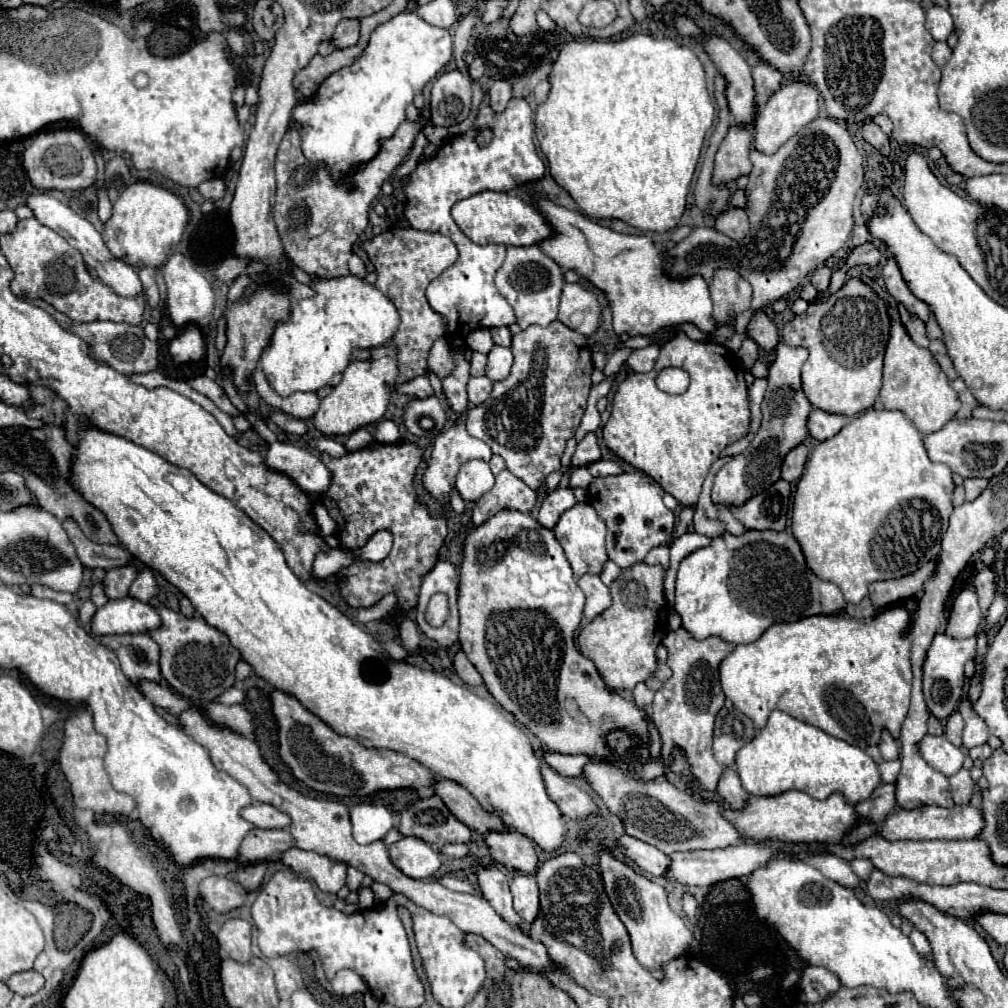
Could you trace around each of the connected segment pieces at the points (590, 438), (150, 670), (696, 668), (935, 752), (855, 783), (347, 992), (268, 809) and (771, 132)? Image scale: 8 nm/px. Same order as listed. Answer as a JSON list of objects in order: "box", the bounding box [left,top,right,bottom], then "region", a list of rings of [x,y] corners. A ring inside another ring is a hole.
[{"box":[571,432,601,466],"region":[[[587,432],[585,438],[577,444],[577,450],[573,454],[571,466],[585,466],[585,464],[595,462],[597,458],[601,458],[601,450],[599,450],[599,444],[597,444],[597,436],[593,432]]]},{"box":[101,634,163,684],"region":[[[149,634],[103,636],[101,644],[117,654],[121,662],[121,670],[133,684],[145,678],[163,682],[159,672],[159,646]]]},{"box":[651,628,735,802],"region":[[[685,628],[667,632],[663,638],[663,646],[667,648],[667,664],[673,670],[673,676],[655,692],[655,700],[651,706],[651,718],[661,732],[663,740],[663,760],[669,764],[669,756],[675,748],[685,754],[687,764],[691,766],[689,772],[693,776],[687,778],[683,774],[669,772],[665,778],[675,788],[687,792],[699,802],[705,802],[699,794],[701,792],[717,792],[719,776],[723,776],[723,766],[715,760],[711,740],[713,740],[713,722],[717,712],[723,708],[725,696],[719,686],[719,662],[735,648],[733,644],[721,638],[707,638],[695,640]]]},{"box":[917,734,965,776],"region":[[[925,734],[917,742],[917,748],[923,760],[935,770],[943,772],[945,776],[953,776],[963,766],[963,760],[965,760],[965,754],[961,752],[961,748],[953,746],[945,736]]]},{"box":[735,710,881,804],"region":[[[781,710],[771,712],[767,726],[737,752],[735,768],[743,788],[751,796],[777,796],[787,790],[801,790],[817,800],[825,800],[829,794],[841,792],[847,802],[857,804],[867,800],[881,782],[879,766],[861,748],[829,736]]]},{"box":[331,970,367,996],"region":[[[339,970],[335,974],[335,978],[331,980],[333,992],[339,996],[351,996],[351,994],[365,994],[367,992],[367,984],[365,980],[355,974],[353,970]]]},{"box":[243,804,291,828],"region":[[[251,804],[243,808],[243,818],[257,828],[289,828],[291,820],[287,814],[275,810],[271,804]]]},{"box":[755,80,819,154],"region":[[[795,80],[779,88],[767,104],[761,108],[757,122],[755,122],[755,148],[765,154],[773,154],[783,146],[791,136],[795,136],[805,124],[819,116],[819,90],[807,82]]]}]

